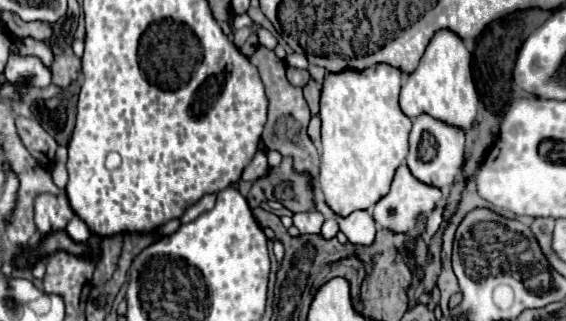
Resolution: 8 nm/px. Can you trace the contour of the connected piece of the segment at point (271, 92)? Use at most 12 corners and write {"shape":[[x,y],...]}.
{"shape":[[266,47],[250,57],[270,101],[264,145],[318,179],[312,115],[286,65]]}

